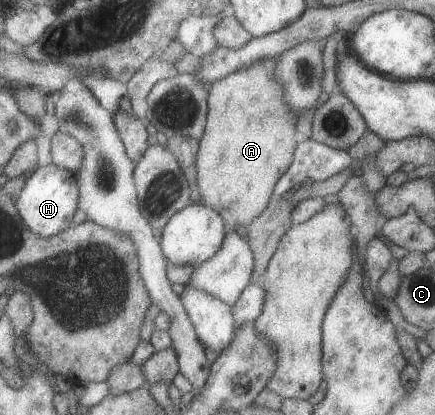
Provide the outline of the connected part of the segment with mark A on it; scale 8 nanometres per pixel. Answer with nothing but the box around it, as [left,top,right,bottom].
[199,55,299,230]

